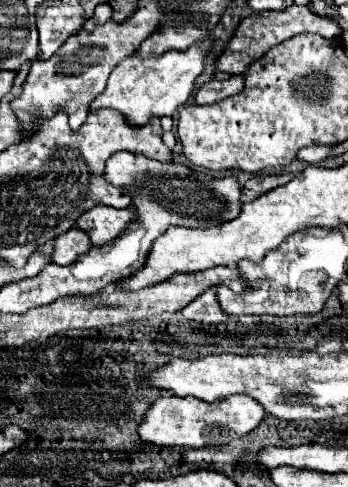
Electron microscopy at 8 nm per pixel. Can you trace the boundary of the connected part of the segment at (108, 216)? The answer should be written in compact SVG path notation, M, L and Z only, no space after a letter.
M98 205L82 213L76 219L74 227L84 231L90 237L92 245L104 245L112 241L116 235L120 235L120 231L124 231L124 227L128 227L132 219L134 219L134 213L128 209L114 209L114 207Z

